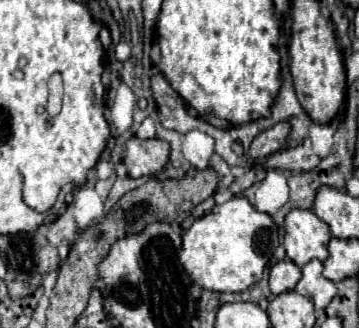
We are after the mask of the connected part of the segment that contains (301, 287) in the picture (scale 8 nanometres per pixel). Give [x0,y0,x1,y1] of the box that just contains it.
[296,260,338,312]

